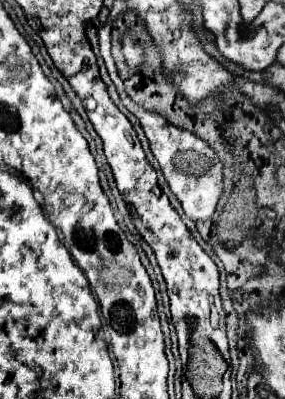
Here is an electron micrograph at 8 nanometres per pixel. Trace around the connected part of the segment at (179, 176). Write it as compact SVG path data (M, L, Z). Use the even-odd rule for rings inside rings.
M103 23L103 25L97 27L99 51L101 51L101 57L103 57L105 67L109 71L109 77L117 87L117 93L119 93L123 105L139 119L139 123L141 123L141 127L143 127L143 131L145 131L145 135L151 143L151 151L153 151L155 159L159 161L159 167L161 167L171 191L181 201L181 207L187 213L187 217L193 219L193 221L209 219L215 211L215 205L217 205L219 197L221 197L221 163L219 163L215 151L205 141L195 137L191 131L173 127L161 115L145 111L143 107L139 107L137 103L133 103L127 97L127 93L123 89L123 81L117 75L117 69L115 69L115 63L113 63L113 57L111 57L111 35L109 35L109 31L111 31L111 23Z

